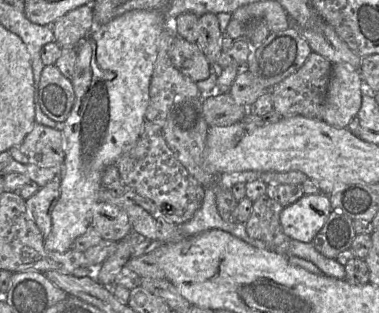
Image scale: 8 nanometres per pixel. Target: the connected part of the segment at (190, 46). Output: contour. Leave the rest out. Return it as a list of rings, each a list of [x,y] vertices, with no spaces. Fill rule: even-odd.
[[[177,35],[169,56],[173,66],[195,83],[207,79],[211,73],[211,64],[198,45]]]

